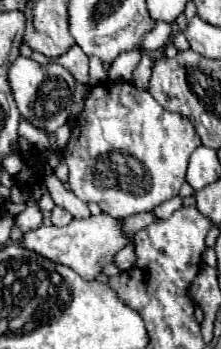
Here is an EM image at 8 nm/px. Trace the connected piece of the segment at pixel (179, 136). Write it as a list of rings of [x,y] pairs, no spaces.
[[[103,82],[91,88],[81,118],[73,126],[65,160],[69,166],[69,184],[73,194],[83,202],[97,202],[105,214],[113,218],[127,218],[139,212],[149,212],[165,200],[179,194],[185,182],[187,162],[193,150],[201,146],[189,118],[171,114],[147,92],[135,88],[131,82]]]

